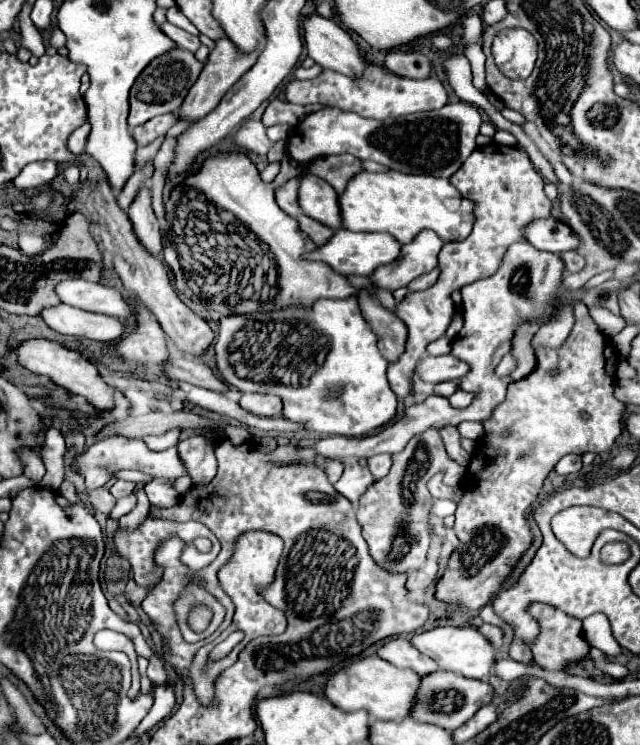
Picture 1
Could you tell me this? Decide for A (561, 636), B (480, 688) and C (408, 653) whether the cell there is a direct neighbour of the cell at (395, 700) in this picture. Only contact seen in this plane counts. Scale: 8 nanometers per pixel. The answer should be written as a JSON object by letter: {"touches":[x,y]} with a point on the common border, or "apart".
{"A":"apart","B":{"touches":[417,696]},"C":{"touches":[398,666]}}

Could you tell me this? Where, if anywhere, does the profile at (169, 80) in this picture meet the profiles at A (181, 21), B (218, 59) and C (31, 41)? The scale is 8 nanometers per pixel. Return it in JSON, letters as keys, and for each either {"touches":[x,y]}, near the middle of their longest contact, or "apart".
{"A":"apart","B":{"touches":[190,87]},"C":"apart"}

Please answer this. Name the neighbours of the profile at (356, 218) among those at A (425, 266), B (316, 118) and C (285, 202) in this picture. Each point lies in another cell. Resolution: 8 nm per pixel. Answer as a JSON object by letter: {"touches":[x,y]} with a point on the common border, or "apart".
{"A":{"touches":[421,232]},"B":{"touches":[419,173]},"C":"apart"}

